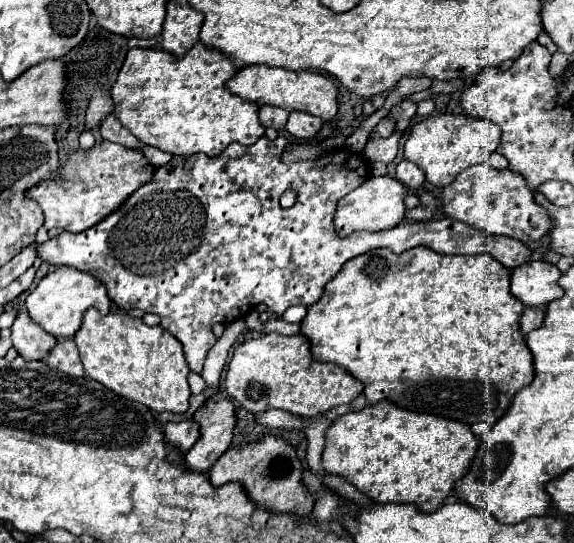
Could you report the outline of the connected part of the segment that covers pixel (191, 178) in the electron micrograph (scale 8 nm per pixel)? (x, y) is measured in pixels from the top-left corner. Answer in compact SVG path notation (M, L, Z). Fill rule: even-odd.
M263 135L249 147L231 143L217 157L207 157L205 153L175 157L167 165L157 167L147 183L133 191L119 209L109 213L95 227L81 233L63 231L47 243L35 243L37 257L51 265L69 265L97 277L107 287L109 299L125 311L143 309L145 313L159 315L161 327L181 341L189 369L195 373L201 373L205 355L217 341L211 333L215 323L231 323L243 317L243 313L251 313L259 303L265 303L275 315L283 315L291 305L309 307L319 301L325 283L335 277L349 259L371 249L387 247L393 253L403 253L411 247L423 245L449 255L489 253L507 269L515 269L531 257L531 249L521 241L487 235L451 217L425 223L411 221L411 225L399 223L385 231L361 231L339 237L333 223L337 201L357 189L363 183L363 177L369 177L369 161L355 151L351 153L351 149L335 149L323 151L317 159L283 163L283 151L289 145L289 139L283 135L275 141ZM285 191L297 193L297 201L291 209L279 205L279 197Z

